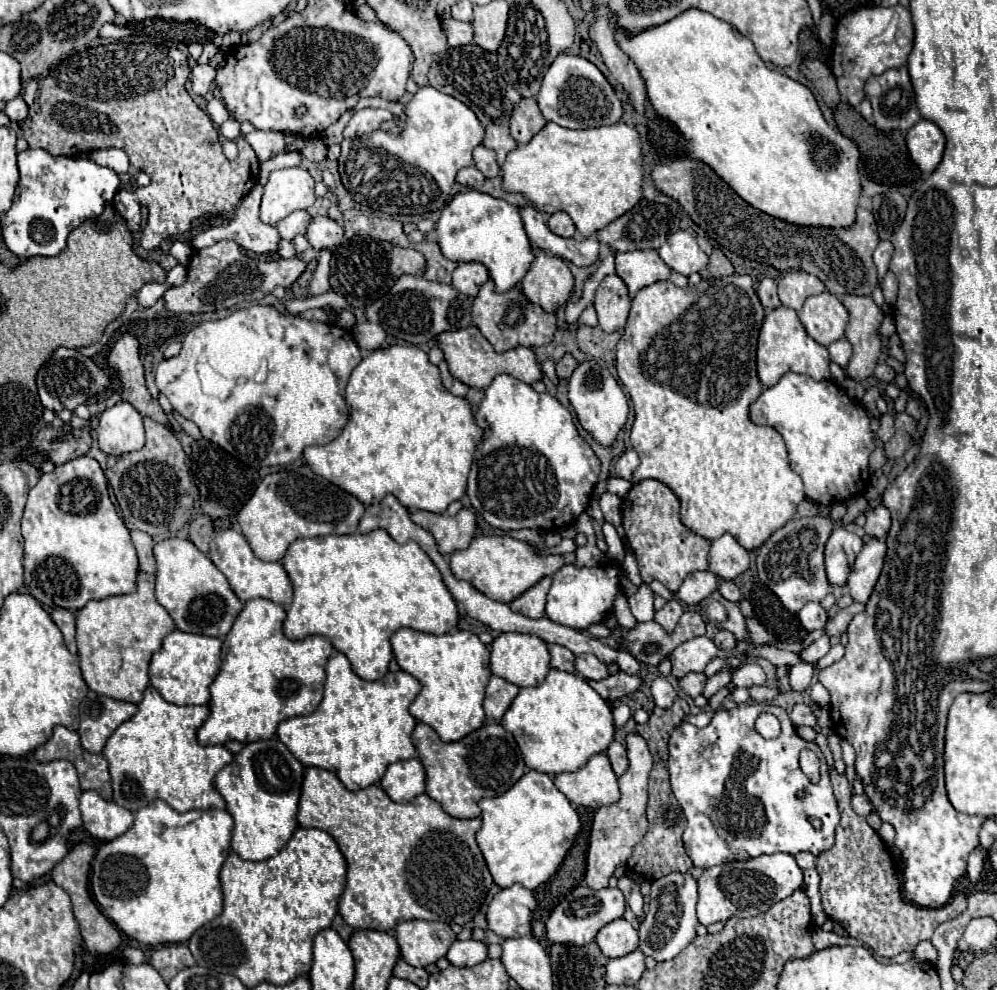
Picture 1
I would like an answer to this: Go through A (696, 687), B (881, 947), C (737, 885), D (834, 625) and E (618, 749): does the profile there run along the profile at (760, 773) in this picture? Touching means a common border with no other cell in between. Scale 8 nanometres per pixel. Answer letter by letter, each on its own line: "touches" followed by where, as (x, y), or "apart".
A: apart
B: touches (839, 812)
C: touches (751, 857)
D: apart
E: apart

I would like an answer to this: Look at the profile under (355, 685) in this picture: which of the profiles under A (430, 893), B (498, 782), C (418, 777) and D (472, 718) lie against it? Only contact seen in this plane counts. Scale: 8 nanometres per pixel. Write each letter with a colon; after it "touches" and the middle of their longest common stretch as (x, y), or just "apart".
A: touches (340, 779)
B: touches (412, 740)
C: touches (393, 763)
D: touches (416, 694)

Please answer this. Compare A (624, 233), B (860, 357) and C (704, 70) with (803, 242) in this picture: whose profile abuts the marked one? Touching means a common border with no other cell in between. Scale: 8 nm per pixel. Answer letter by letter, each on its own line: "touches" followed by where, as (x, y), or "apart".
A: touches (673, 199)
B: touches (855, 295)
C: touches (763, 211)

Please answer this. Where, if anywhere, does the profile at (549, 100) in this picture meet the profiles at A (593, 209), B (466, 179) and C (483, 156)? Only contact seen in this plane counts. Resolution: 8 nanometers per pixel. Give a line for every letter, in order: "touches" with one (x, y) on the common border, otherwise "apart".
A: touches (581, 128)
B: apart
C: apart

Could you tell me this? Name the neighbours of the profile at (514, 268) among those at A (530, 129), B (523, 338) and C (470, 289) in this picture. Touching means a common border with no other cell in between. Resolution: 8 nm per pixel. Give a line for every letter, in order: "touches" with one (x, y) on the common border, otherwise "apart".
A: apart
B: touches (501, 292)
C: touches (480, 263)

